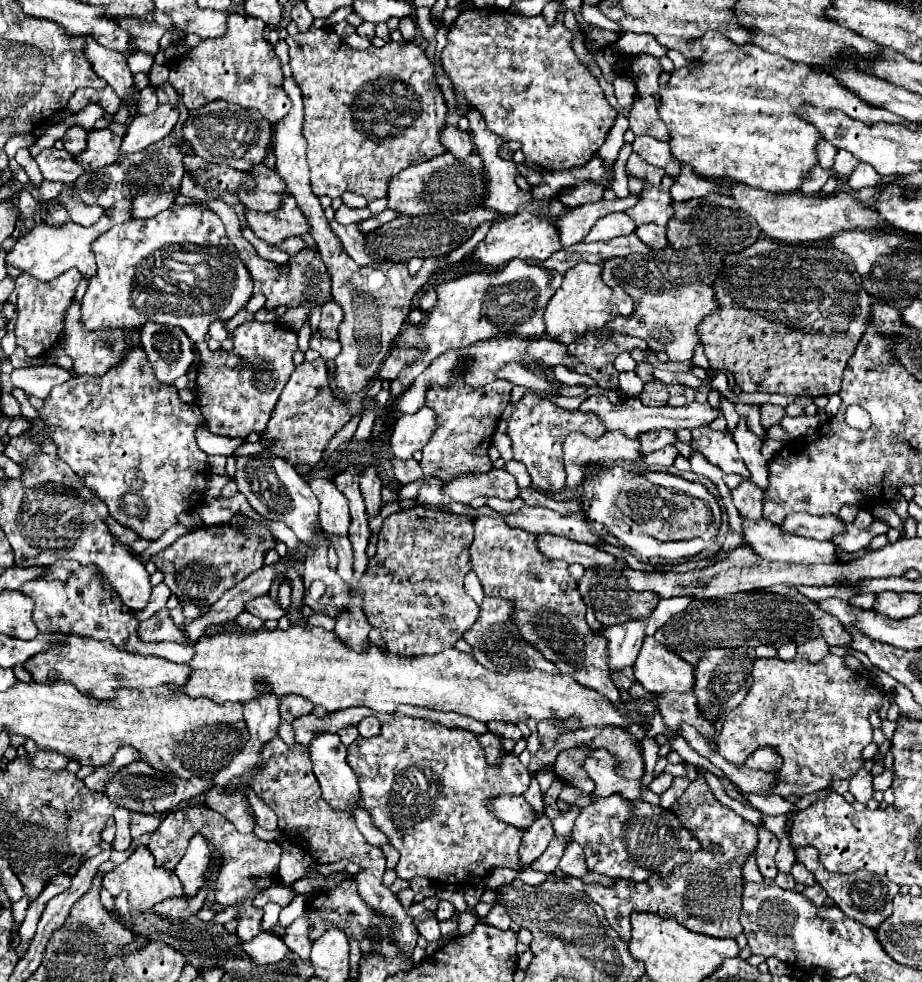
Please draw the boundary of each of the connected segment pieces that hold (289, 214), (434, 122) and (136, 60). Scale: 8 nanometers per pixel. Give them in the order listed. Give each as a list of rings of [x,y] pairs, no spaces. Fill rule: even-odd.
[[[282,194],[280,208],[274,212],[256,212],[244,208],[248,228],[268,244],[278,244],[288,236],[302,236],[308,232],[308,222],[290,194]]]
[[[312,26],[306,34],[288,36],[286,42],[290,46],[292,78],[304,96],[302,132],[308,140],[310,184],[316,196],[340,198],[344,192],[354,192],[366,200],[384,198],[388,178],[410,164],[420,164],[446,152],[444,144],[440,144],[440,132],[444,130],[448,108],[436,84],[432,64],[414,40],[404,44],[388,40],[382,48],[354,50],[334,30]]]
[[[134,52],[134,56],[128,58],[128,66],[132,68],[132,72],[150,72],[152,64],[154,64],[154,58],[142,52]]]

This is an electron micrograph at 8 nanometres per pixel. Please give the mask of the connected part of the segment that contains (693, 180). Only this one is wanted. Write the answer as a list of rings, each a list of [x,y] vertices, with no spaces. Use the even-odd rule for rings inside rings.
[[[682,164],[680,176],[674,178],[670,192],[674,200],[690,200],[690,198],[706,196],[710,192],[720,192],[720,188],[712,180],[696,176],[688,164]]]

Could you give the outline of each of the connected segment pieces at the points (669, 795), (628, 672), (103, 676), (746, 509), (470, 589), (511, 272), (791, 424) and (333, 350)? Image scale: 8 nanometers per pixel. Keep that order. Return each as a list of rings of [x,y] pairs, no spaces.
[[[674,778],[672,786],[670,786],[662,796],[660,796],[660,806],[670,808],[672,804],[676,804],[678,798],[682,796],[682,788],[688,788],[688,784],[690,784],[688,778]]]
[[[624,668],[624,670],[620,670],[620,672],[612,672],[612,680],[614,680],[614,684],[616,684],[622,692],[628,692],[628,690],[636,684],[636,678],[634,678],[632,668]]]
[[[68,634],[68,640],[64,640],[64,644],[52,644],[52,648],[32,656],[32,660],[26,660],[22,666],[32,674],[34,682],[70,682],[80,692],[90,692],[96,698],[114,698],[114,690],[124,686],[144,690],[168,682],[184,684],[190,674],[188,664],[174,664],[160,656],[134,656],[116,650],[106,640],[96,640],[80,634]]]
[[[740,482],[732,490],[732,500],[744,520],[762,520],[764,492],[754,482]]]
[[[469,571],[464,578],[466,593],[474,599],[478,606],[481,606],[485,597],[482,585],[473,571]]]
[[[510,260],[502,268],[472,272],[462,278],[444,282],[436,288],[438,306],[430,310],[430,318],[422,330],[424,342],[428,346],[426,356],[415,360],[390,382],[388,403],[395,402],[410,387],[414,378],[420,375],[432,361],[452,350],[468,348],[480,340],[490,340],[498,336],[522,336],[534,338],[544,334],[544,308],[562,284],[562,274],[548,270],[524,260]]]
[[[818,414],[818,416],[798,416],[798,418],[788,418],[784,416],[780,420],[780,426],[788,432],[790,438],[800,438],[806,434],[808,428],[818,428],[828,416],[826,414]]]
[[[314,334],[314,336],[312,336],[310,348],[316,350],[316,352],[320,352],[320,356],[322,356],[326,362],[332,362],[332,360],[340,354],[340,342],[338,342],[338,340],[322,338],[320,334]]]

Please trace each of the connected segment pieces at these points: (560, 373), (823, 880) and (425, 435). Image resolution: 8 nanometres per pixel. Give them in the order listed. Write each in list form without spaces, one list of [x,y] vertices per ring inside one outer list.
[[[558,365],[553,370],[556,379],[562,383],[568,385],[584,384],[587,387],[594,387],[598,385],[596,381],[592,379],[589,375],[579,374],[574,371],[568,371],[568,369],[562,365]]]
[[[812,846],[794,850],[794,852],[796,852],[796,860],[802,862],[808,870],[814,872],[816,880],[824,886],[824,890],[828,892],[828,896],[852,920],[858,920],[858,922],[866,924],[868,928],[878,928],[880,922],[884,922],[892,914],[892,898],[900,892],[900,886],[894,884],[892,880],[888,880],[886,876],[872,874],[872,872],[866,872],[866,870],[860,870],[860,872],[854,872],[854,874],[834,874],[834,872],[828,872],[820,864],[818,852]]]
[[[420,408],[412,416],[402,416],[392,430],[390,450],[396,458],[408,460],[416,450],[422,450],[430,440],[434,430],[434,412],[430,408]]]

